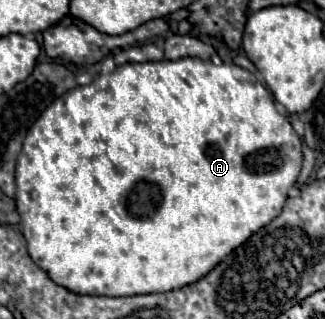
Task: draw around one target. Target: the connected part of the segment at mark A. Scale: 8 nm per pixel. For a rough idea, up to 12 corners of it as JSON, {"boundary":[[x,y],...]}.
{"boundary":[[184,57],[58,97],[16,163],[28,253],[164,293],[280,215],[302,141]]}

